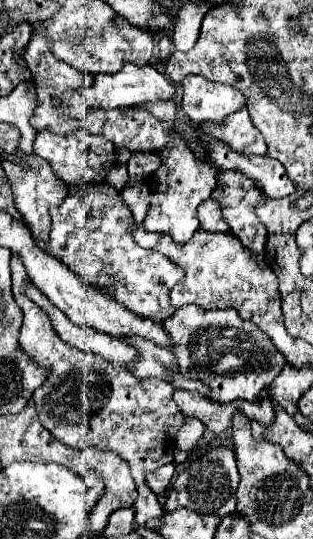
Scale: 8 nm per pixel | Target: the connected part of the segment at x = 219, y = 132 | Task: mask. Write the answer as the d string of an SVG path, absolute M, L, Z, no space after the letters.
M240 109L226 117L222 125L202 125L200 123L200 133L196 137L202 141L202 135L208 133L226 145L230 145L234 151L244 153L244 155L266 155L266 143L260 131L252 125L252 119L248 115L248 109Z

